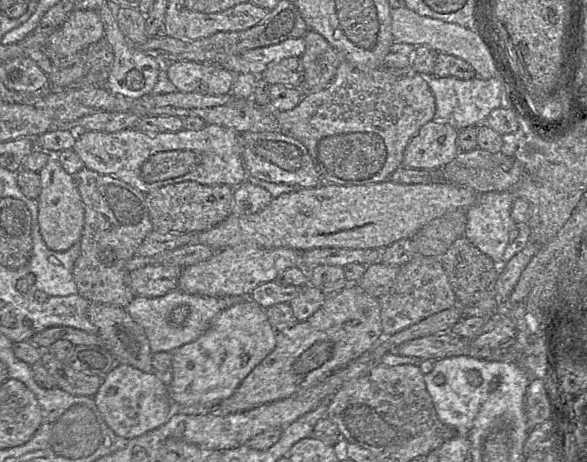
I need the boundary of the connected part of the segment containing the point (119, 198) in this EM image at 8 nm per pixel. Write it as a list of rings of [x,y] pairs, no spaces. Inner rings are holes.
[[[86,168],[73,175],[84,206],[81,252],[73,267],[73,280],[80,296],[90,302],[127,307],[135,298],[127,284],[126,262],[153,231],[146,194],[131,185]]]

